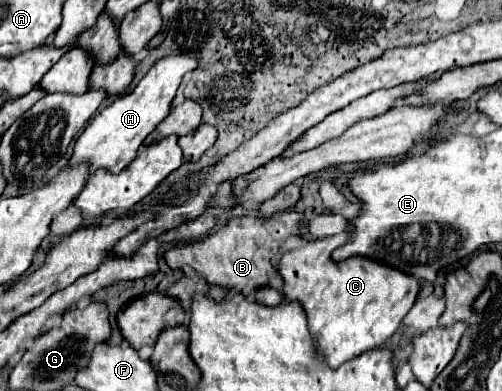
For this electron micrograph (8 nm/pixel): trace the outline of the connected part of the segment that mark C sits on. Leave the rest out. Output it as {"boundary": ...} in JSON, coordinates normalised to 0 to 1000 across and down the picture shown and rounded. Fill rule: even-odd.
{"boundary":[[[695,588],[620,614],[604,634],[568,645],[556,665],[568,767],[596,767],[604,777],[624,870],[663,941],[759,885],[795,839],[835,752],[835,716],[787,680],[727,655],[703,655],[683,670],[663,665],[663,639],[691,614]]]}

